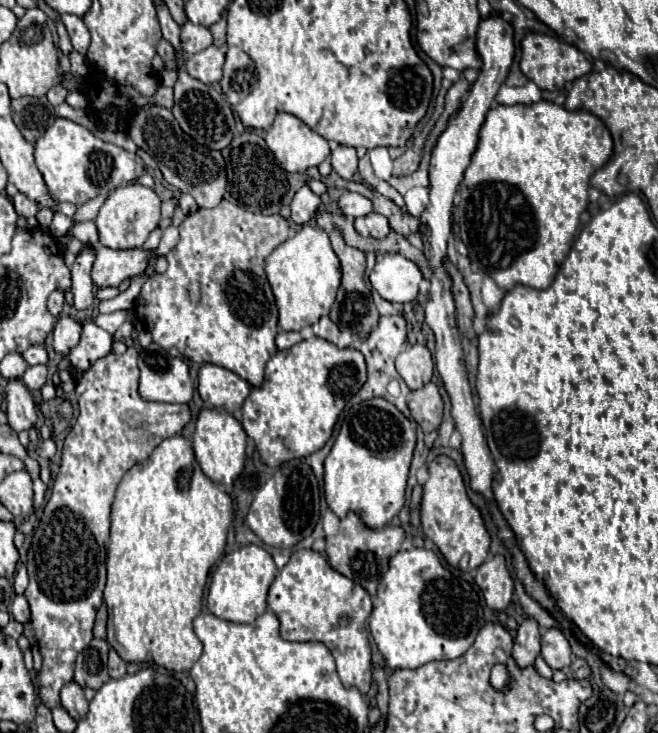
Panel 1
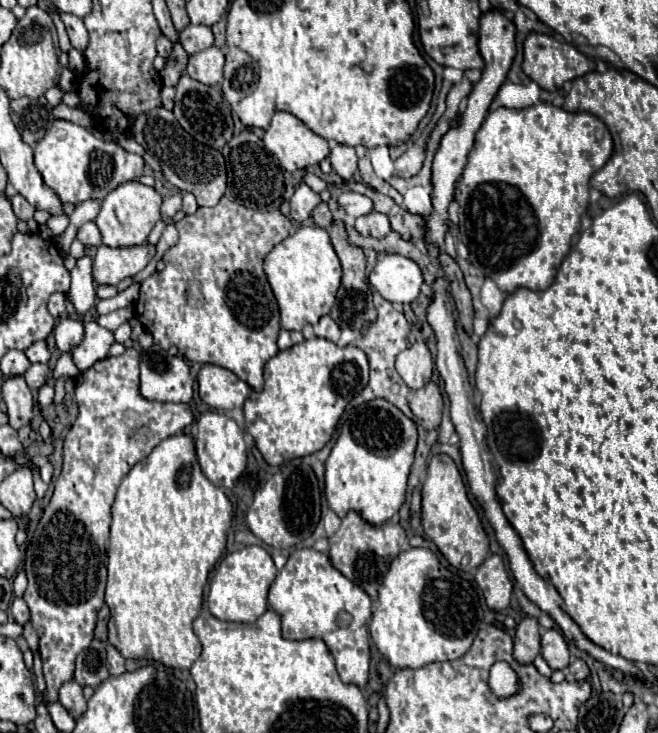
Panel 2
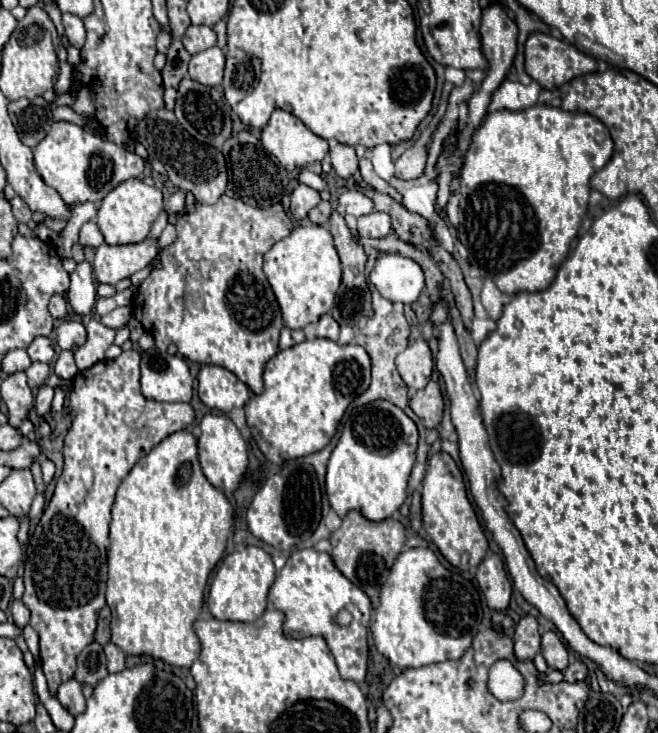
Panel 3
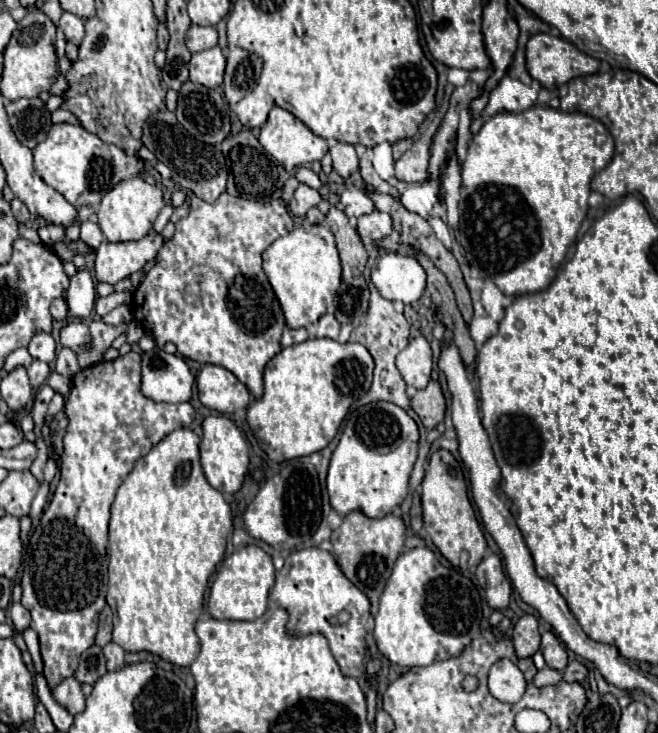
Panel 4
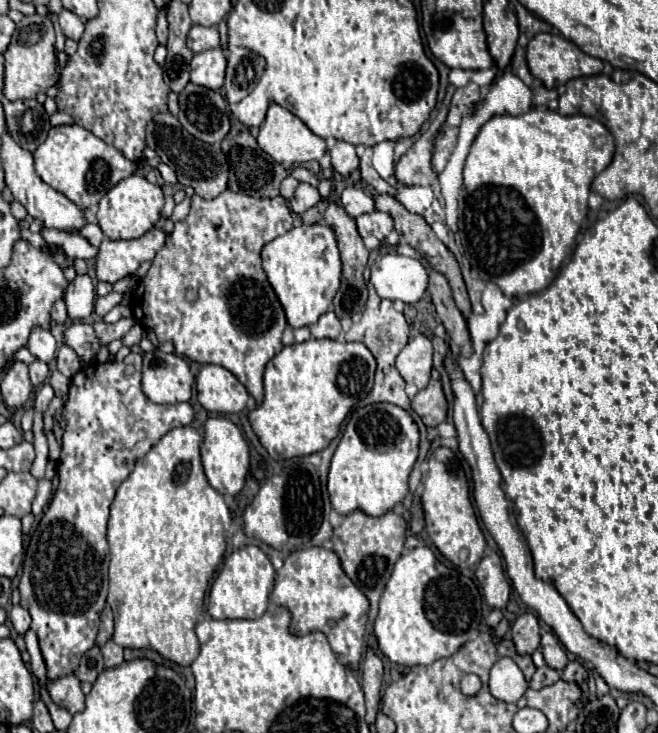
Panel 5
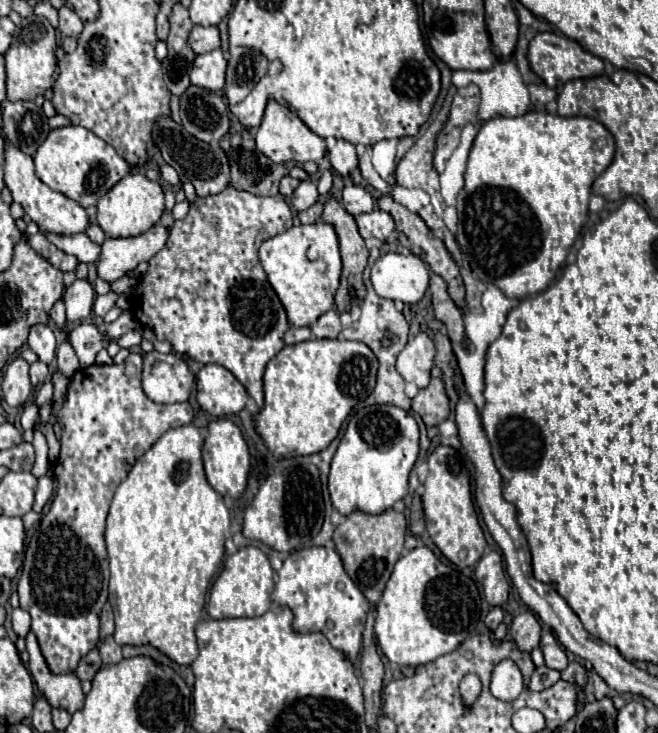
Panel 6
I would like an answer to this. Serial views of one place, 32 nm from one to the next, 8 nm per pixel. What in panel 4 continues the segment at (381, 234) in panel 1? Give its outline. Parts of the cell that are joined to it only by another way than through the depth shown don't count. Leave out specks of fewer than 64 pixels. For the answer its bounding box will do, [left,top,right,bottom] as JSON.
[358,210,392,240]

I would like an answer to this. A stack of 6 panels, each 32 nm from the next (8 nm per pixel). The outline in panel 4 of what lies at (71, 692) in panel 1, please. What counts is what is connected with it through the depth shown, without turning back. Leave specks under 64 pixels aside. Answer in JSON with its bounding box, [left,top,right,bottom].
[52,676,84,714]

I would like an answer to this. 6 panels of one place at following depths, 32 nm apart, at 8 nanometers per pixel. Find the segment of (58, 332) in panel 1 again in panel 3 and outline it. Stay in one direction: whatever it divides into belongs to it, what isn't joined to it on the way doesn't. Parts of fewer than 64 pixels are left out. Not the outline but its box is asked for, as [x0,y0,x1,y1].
[58,320,86,350]

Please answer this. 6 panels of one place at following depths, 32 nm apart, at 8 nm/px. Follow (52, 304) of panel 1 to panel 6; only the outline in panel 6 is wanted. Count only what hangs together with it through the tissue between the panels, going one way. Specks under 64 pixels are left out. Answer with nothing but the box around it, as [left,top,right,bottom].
[50,300,66,328]

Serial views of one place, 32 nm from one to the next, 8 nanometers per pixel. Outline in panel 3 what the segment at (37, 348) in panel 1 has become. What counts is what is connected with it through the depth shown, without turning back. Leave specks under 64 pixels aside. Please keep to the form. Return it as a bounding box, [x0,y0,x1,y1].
[28,336,54,362]

